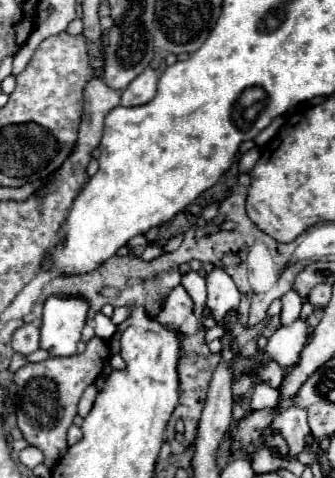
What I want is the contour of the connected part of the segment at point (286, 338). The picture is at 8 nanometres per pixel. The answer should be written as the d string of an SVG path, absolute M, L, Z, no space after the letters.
M297 319L289 327L279 327L273 337L269 339L267 347L261 351L261 359L255 365L257 369L261 367L261 361L265 359L275 359L281 367L291 367L297 363L301 349L307 343L307 323Z

